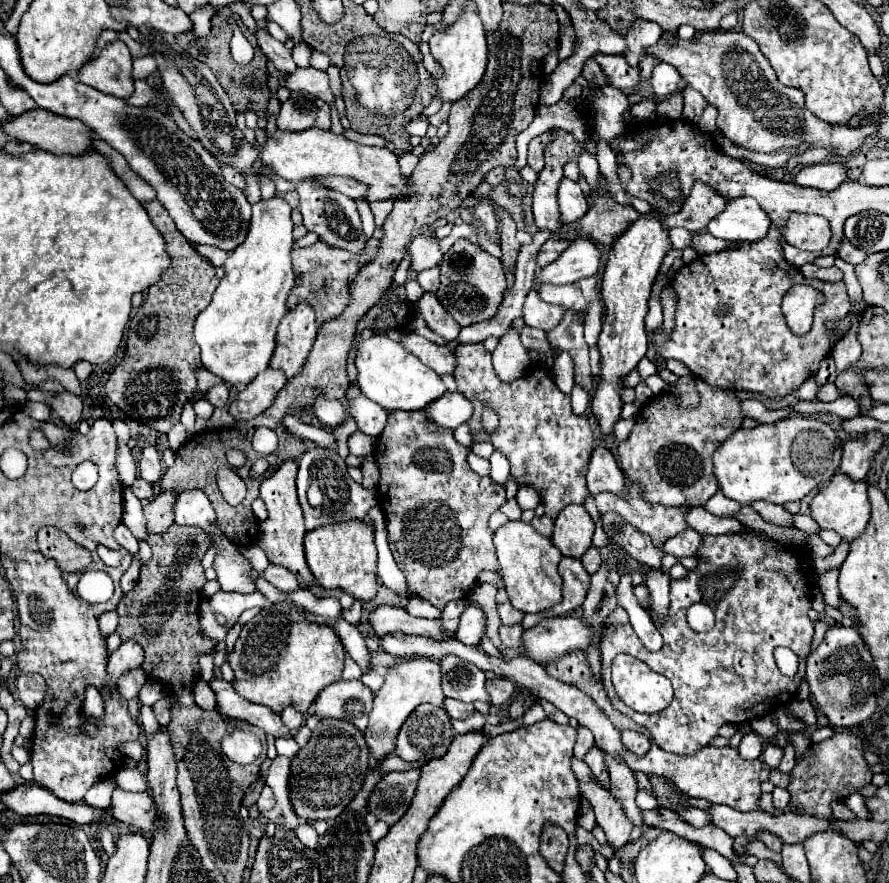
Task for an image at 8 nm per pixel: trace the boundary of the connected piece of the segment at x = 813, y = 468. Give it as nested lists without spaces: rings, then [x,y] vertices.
[[[790,416],[776,424],[758,424],[750,430],[736,430],[716,452],[714,452],[714,474],[720,484],[720,490],[740,502],[742,506],[754,502],[754,500],[766,500],[772,504],[784,504],[792,500],[802,500],[808,492],[818,488],[820,484],[828,482],[840,464],[842,456],[842,444],[836,438],[836,432],[830,424],[820,422],[816,418],[806,416]]]

